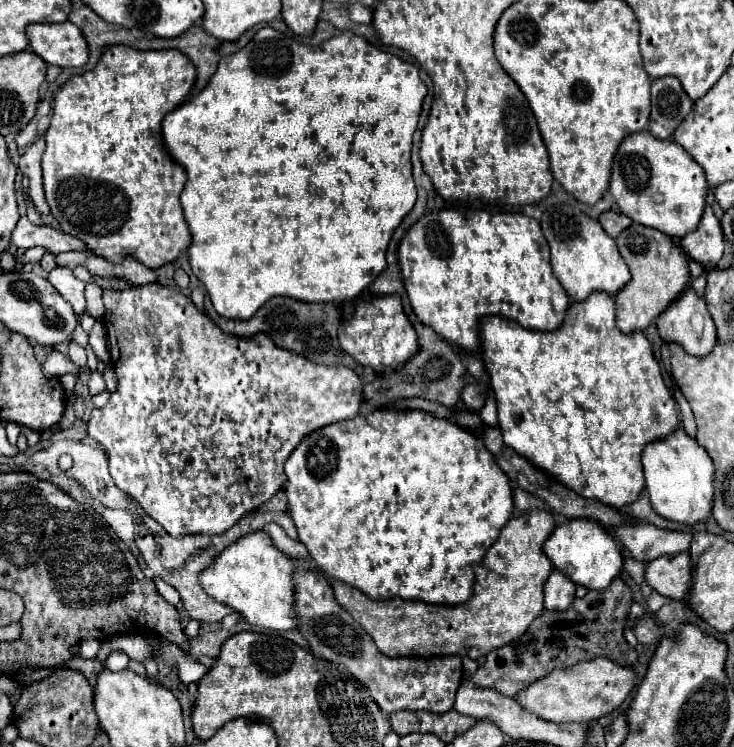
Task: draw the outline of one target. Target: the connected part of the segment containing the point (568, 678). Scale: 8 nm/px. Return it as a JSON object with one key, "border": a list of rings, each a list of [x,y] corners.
{"border":[[[598,657],[592,661],[582,661],[572,669],[556,669],[548,677],[526,685],[514,699],[520,703],[520,707],[528,709],[528,713],[536,713],[550,723],[584,723],[600,719],[618,709],[634,687],[634,681],[636,673],[632,669],[616,665],[606,657]]]}

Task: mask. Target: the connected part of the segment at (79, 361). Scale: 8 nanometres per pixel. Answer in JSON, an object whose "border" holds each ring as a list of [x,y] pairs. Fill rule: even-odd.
{"border":[[[74,341],[70,343],[70,359],[72,359],[78,367],[84,367],[84,365],[86,365],[86,351],[84,351],[80,345],[76,345]]]}

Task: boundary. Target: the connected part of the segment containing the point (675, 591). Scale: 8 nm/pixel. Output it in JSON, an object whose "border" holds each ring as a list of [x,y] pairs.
{"border":[[[688,553],[656,557],[646,565],[646,581],[656,583],[656,591],[670,599],[686,599],[692,587],[692,561]]]}

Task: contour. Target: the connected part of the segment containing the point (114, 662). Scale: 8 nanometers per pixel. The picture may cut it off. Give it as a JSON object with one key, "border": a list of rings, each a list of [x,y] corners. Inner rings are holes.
{"border":[[[112,653],[106,661],[104,661],[104,669],[108,671],[122,671],[126,665],[128,665],[128,655],[124,653]]]}

